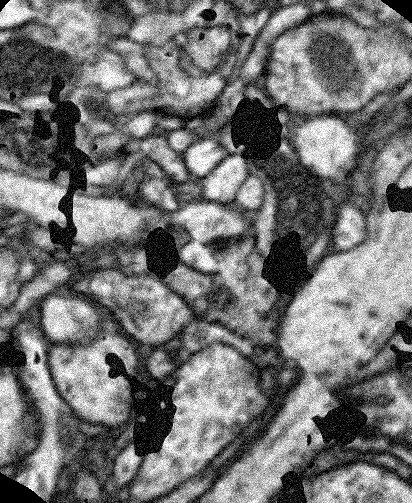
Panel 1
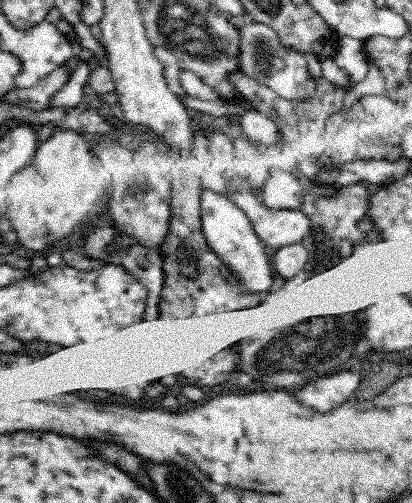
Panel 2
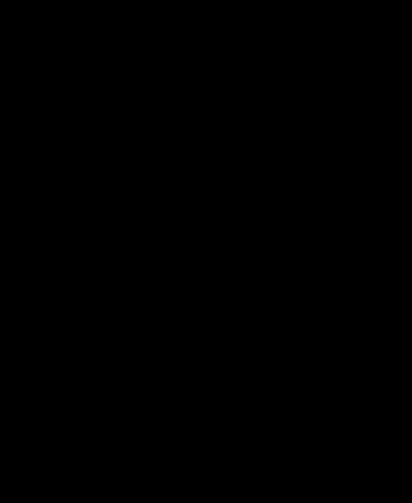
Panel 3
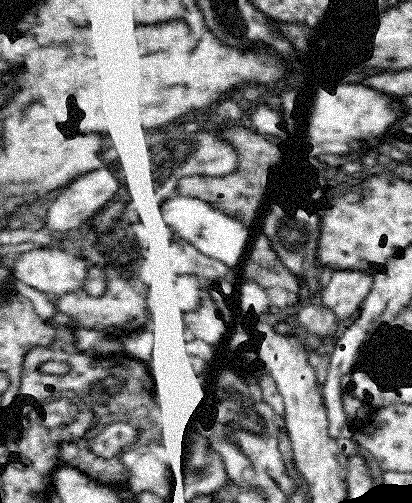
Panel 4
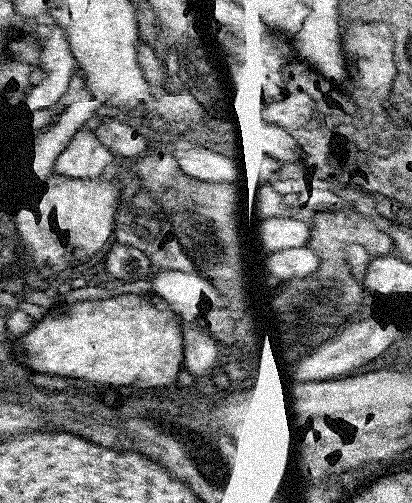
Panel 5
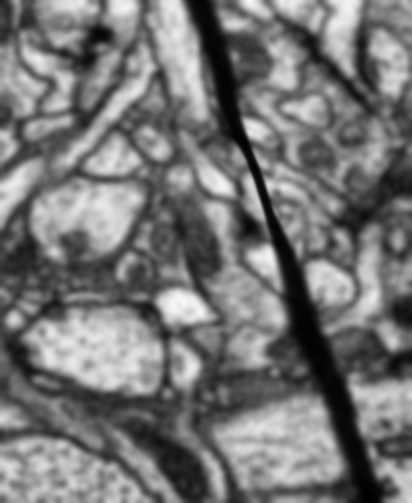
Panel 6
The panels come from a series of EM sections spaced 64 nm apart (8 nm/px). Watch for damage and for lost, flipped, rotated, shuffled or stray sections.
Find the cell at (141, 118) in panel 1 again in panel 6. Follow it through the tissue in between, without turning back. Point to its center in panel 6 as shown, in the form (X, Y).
(251, 129)

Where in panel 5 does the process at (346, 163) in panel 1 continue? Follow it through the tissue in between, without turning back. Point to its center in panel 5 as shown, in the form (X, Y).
(394, 282)

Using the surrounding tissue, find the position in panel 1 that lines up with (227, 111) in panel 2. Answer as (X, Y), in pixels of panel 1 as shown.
(131, 166)

